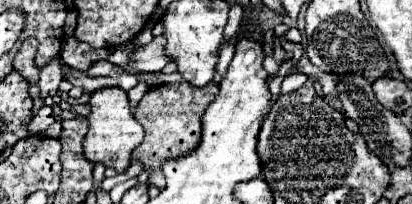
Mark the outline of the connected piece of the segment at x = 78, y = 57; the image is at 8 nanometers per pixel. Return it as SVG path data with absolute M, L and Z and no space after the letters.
M73 35L64 38L64 48L62 44L60 54L65 64L82 72L88 70L97 60L102 60L102 49L95 50Z

